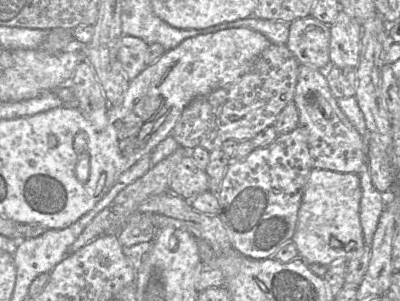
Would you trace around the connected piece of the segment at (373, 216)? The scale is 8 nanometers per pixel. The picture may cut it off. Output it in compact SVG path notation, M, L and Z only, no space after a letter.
M368 167L359 172L358 176L362 192L359 208L360 223L364 245L371 249L373 235L384 210L384 195L373 186Z

